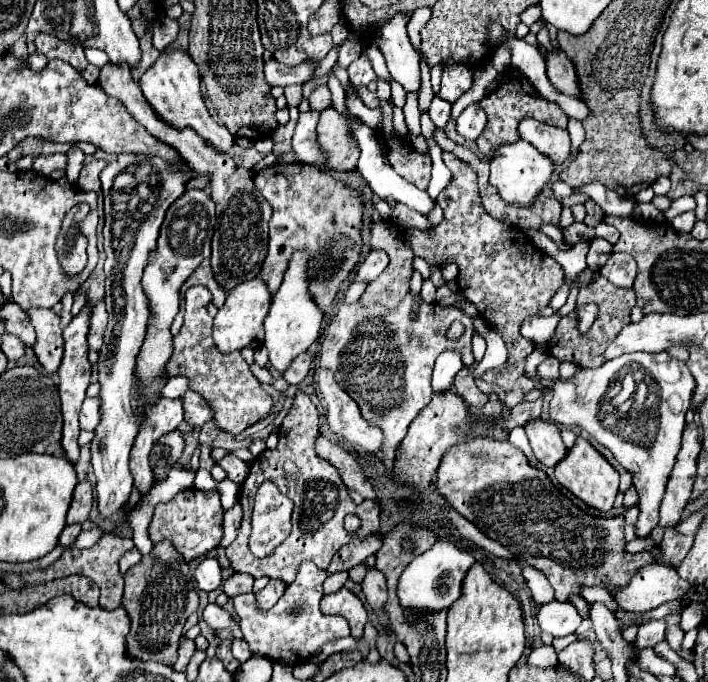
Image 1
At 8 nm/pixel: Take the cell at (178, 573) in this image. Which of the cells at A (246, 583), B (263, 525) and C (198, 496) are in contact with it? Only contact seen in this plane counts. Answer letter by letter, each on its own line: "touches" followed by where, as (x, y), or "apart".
A: apart
B: apart
C: touches (175, 550)

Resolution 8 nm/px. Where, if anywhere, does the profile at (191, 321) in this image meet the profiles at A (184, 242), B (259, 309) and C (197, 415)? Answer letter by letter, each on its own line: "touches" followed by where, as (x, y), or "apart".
A: touches (169, 358)
B: touches (215, 344)
C: touches (204, 400)

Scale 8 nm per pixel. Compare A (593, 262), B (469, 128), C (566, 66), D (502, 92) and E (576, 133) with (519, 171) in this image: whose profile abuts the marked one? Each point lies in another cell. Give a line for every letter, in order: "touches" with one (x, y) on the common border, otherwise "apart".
A: apart
B: apart
C: apart
D: touches (498, 147)
E: apart

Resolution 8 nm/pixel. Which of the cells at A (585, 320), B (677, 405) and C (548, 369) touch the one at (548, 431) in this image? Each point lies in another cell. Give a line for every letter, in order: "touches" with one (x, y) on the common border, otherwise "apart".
A: apart
B: touches (556, 423)
C: apart

